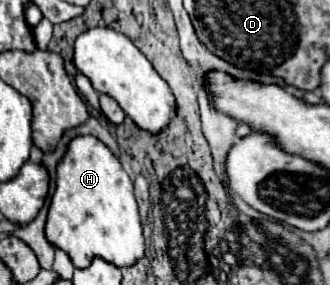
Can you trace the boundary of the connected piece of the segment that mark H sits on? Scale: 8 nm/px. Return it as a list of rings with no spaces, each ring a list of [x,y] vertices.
[[[94,136],[74,138],[64,160],[58,164],[46,238],[64,250],[76,268],[88,268],[94,258],[102,258],[118,268],[130,268],[144,258],[144,230],[132,180],[120,160]]]

